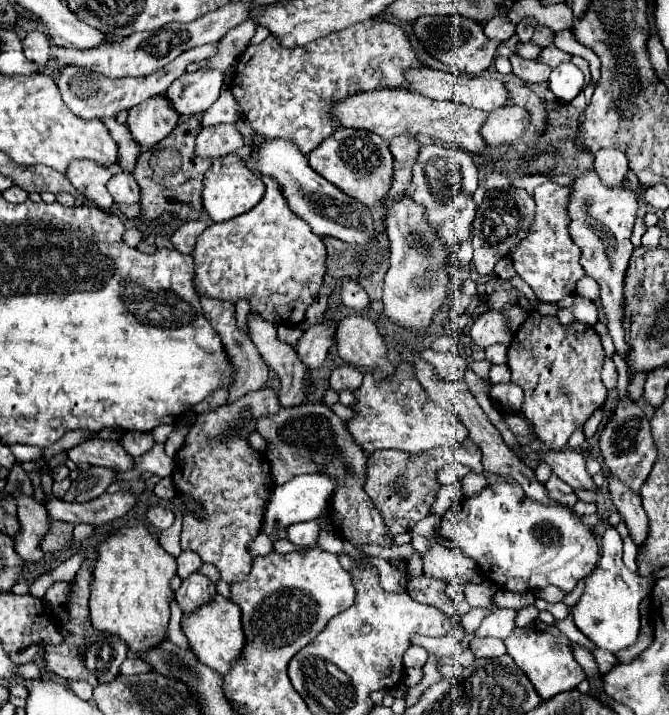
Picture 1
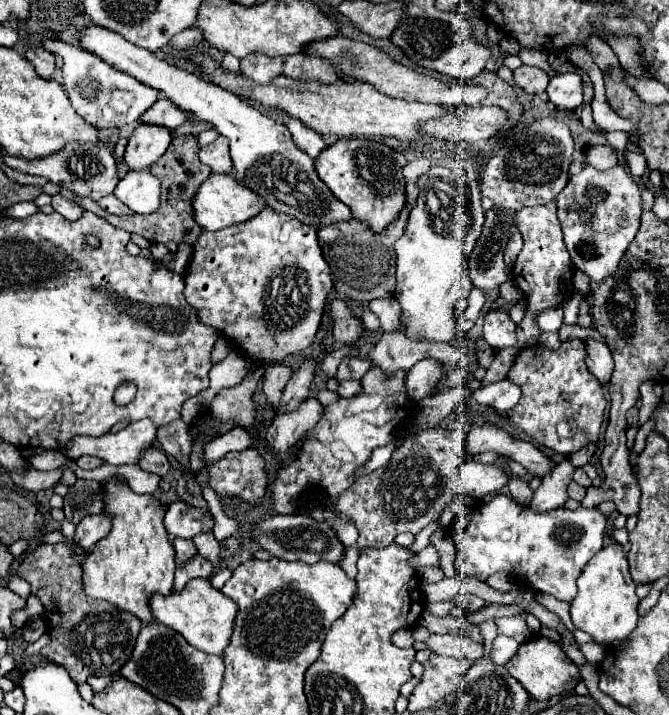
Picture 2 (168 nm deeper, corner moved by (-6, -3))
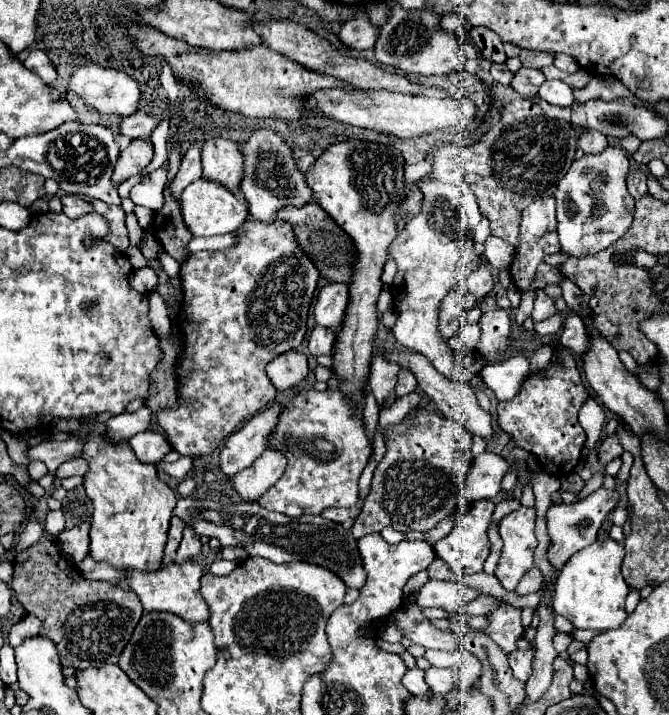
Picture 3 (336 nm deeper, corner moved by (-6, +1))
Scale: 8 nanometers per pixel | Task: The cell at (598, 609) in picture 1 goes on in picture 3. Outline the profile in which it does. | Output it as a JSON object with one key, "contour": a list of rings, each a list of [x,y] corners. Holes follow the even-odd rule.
{"contour":[[[612,538],[596,540],[588,548],[576,552],[558,574],[556,592],[552,600],[554,612],[568,618],[576,628],[582,630],[604,632],[604,630],[620,628],[628,618],[624,610],[624,602],[630,592],[628,584],[620,574],[622,558],[624,558],[624,546],[620,546]]]}

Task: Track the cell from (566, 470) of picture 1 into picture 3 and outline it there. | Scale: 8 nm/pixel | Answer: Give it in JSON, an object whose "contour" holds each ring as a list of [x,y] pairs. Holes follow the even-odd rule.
{"contour":[[[382,350],[384,356],[392,362],[398,362],[402,368],[408,368],[414,372],[416,380],[418,380],[418,386],[420,390],[442,410],[442,414],[446,418],[452,418],[454,422],[458,422],[460,426],[464,426],[472,436],[480,436],[484,440],[490,440],[494,436],[494,428],[492,428],[492,416],[482,410],[478,406],[478,400],[476,400],[476,394],[474,394],[474,388],[468,386],[468,384],[454,384],[454,382],[448,382],[448,378],[440,376],[434,366],[422,356],[422,354],[402,354],[402,352],[388,352],[388,350]]]}

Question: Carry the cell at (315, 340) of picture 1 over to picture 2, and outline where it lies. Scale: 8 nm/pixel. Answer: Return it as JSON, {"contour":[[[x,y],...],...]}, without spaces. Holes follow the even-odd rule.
{"contour":[[[308,360],[294,372],[294,376],[290,378],[290,382],[284,388],[284,394],[280,398],[280,406],[276,408],[276,416],[296,410],[300,406],[300,402],[304,402],[308,398],[308,390],[310,390],[310,382],[314,378],[314,370],[316,370],[316,362]]]}

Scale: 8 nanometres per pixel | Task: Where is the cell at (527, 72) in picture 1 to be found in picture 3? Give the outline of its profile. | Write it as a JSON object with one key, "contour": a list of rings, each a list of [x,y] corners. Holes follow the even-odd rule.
{"contour":[[[520,68],[514,78],[512,78],[512,88],[520,94],[524,94],[526,98],[534,98],[544,82],[544,74],[540,70],[534,70],[534,68]]]}

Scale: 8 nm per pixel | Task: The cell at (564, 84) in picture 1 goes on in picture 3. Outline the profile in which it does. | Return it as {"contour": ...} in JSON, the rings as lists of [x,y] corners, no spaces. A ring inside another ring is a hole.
{"contour":[[[546,80],[540,86],[538,96],[550,104],[556,104],[556,106],[572,106],[574,104],[572,88],[562,80]]]}

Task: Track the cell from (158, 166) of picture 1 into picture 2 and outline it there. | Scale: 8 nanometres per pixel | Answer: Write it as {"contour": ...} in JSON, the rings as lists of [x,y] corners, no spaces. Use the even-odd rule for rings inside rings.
{"contour":[[[178,136],[170,142],[168,150],[164,152],[164,156],[150,168],[152,174],[156,174],[162,182],[162,202],[160,202],[160,208],[154,212],[154,214],[134,214],[134,216],[116,216],[116,214],[110,214],[106,210],[102,210],[98,206],[98,202],[94,202],[92,198],[80,198],[70,192],[70,190],[64,190],[62,188],[62,196],[64,198],[70,198],[70,200],[76,200],[84,210],[90,210],[102,218],[106,218],[110,224],[116,224],[116,228],[124,228],[126,232],[134,232],[134,234],[140,234],[144,236],[148,242],[160,242],[164,244],[168,250],[178,250],[180,244],[194,244],[196,238],[200,236],[200,226],[196,226],[196,222],[192,220],[192,198],[198,190],[198,186],[210,176],[210,170],[208,166],[204,166],[200,160],[198,160],[198,142],[194,136]]]}

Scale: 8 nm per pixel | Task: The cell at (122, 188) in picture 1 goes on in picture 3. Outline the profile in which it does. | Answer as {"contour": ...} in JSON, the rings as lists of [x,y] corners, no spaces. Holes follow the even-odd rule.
{"contour":[[[158,168],[154,172],[150,172],[148,176],[144,176],[136,186],[132,186],[130,190],[130,200],[138,206],[146,206],[150,210],[160,210],[164,204],[164,184],[166,184],[166,170]]]}

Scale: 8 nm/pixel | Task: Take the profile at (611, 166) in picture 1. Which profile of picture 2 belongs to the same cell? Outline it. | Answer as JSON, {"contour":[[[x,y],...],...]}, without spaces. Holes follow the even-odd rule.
{"contour":[[[604,144],[604,146],[592,146],[586,152],[586,162],[592,164],[592,166],[596,166],[598,170],[608,170],[608,166],[616,166],[618,154],[608,144]]]}

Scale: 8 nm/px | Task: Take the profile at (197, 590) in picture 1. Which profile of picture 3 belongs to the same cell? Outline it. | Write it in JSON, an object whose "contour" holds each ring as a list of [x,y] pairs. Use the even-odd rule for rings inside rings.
{"contour":[[[186,526],[184,538],[182,538],[182,542],[180,542],[180,548],[178,548],[178,552],[176,552],[174,562],[176,562],[176,564],[182,564],[182,562],[188,562],[188,560],[194,560],[194,558],[200,556],[200,552],[202,552],[200,536],[198,536],[190,526]]]}

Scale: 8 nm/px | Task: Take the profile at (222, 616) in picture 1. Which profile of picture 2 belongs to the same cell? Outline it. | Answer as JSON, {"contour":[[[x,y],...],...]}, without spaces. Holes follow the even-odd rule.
{"contour":[[[194,578],[180,592],[170,592],[168,596],[152,594],[150,608],[152,616],[158,622],[180,632],[194,648],[216,656],[224,654],[224,646],[228,646],[228,638],[232,634],[232,622],[236,618],[236,604],[230,598],[224,598],[220,590],[212,588],[208,580]]]}

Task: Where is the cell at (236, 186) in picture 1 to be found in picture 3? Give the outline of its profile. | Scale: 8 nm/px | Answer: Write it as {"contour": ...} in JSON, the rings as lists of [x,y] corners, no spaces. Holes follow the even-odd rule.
{"contour":[[[198,178],[190,186],[186,186],[184,192],[182,192],[180,204],[182,204],[184,222],[194,236],[228,234],[228,232],[238,230],[248,218],[248,210],[246,210],[248,206],[246,206],[244,200],[236,198],[226,186],[220,186],[212,180],[206,180],[206,178]]]}

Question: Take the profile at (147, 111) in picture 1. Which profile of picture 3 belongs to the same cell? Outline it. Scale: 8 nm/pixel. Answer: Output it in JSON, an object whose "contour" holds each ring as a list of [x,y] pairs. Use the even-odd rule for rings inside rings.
{"contour":[[[136,140],[130,142],[130,146],[126,150],[120,152],[118,156],[118,164],[114,168],[114,184],[120,184],[124,180],[128,180],[130,176],[140,174],[152,160],[154,156],[154,148],[148,140]]]}

